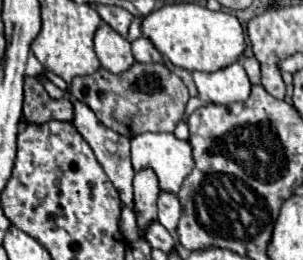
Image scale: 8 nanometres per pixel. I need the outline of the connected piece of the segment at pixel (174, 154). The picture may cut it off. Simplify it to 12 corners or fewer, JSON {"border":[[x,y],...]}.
{"border":[[172,132],[130,140],[134,172],[150,168],[178,194],[194,168],[190,142]]}

